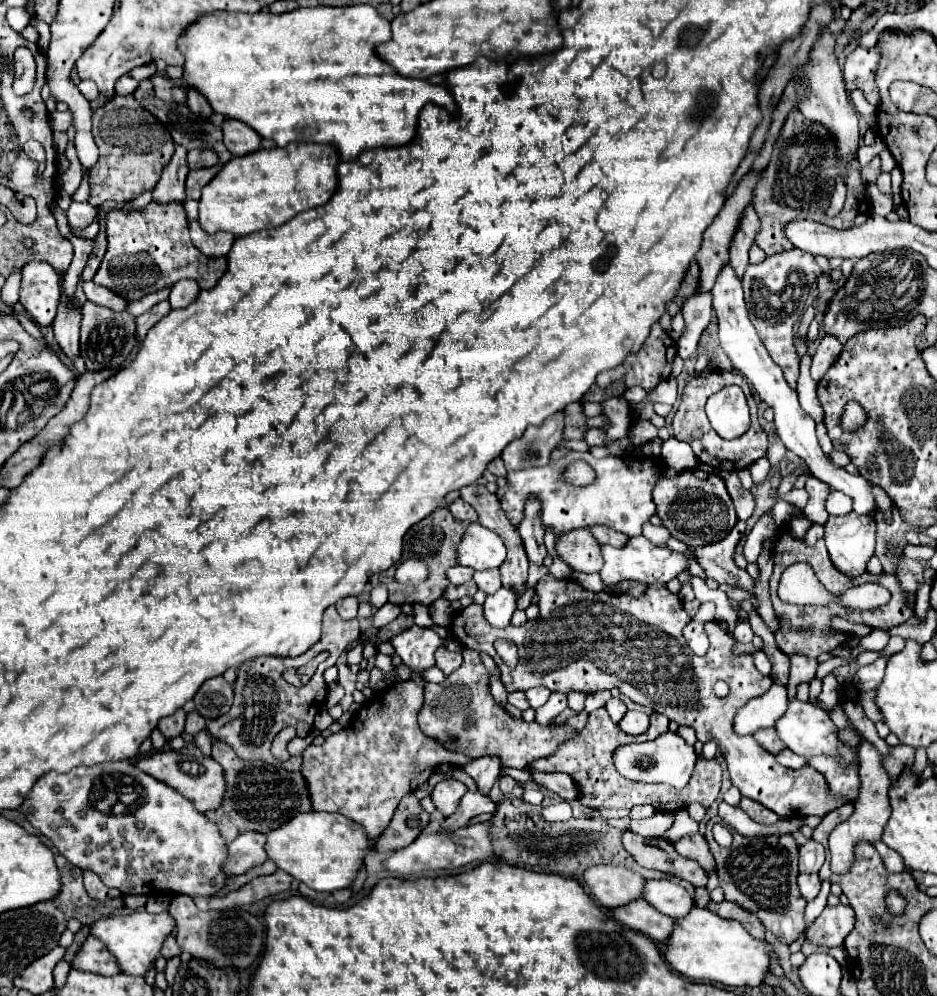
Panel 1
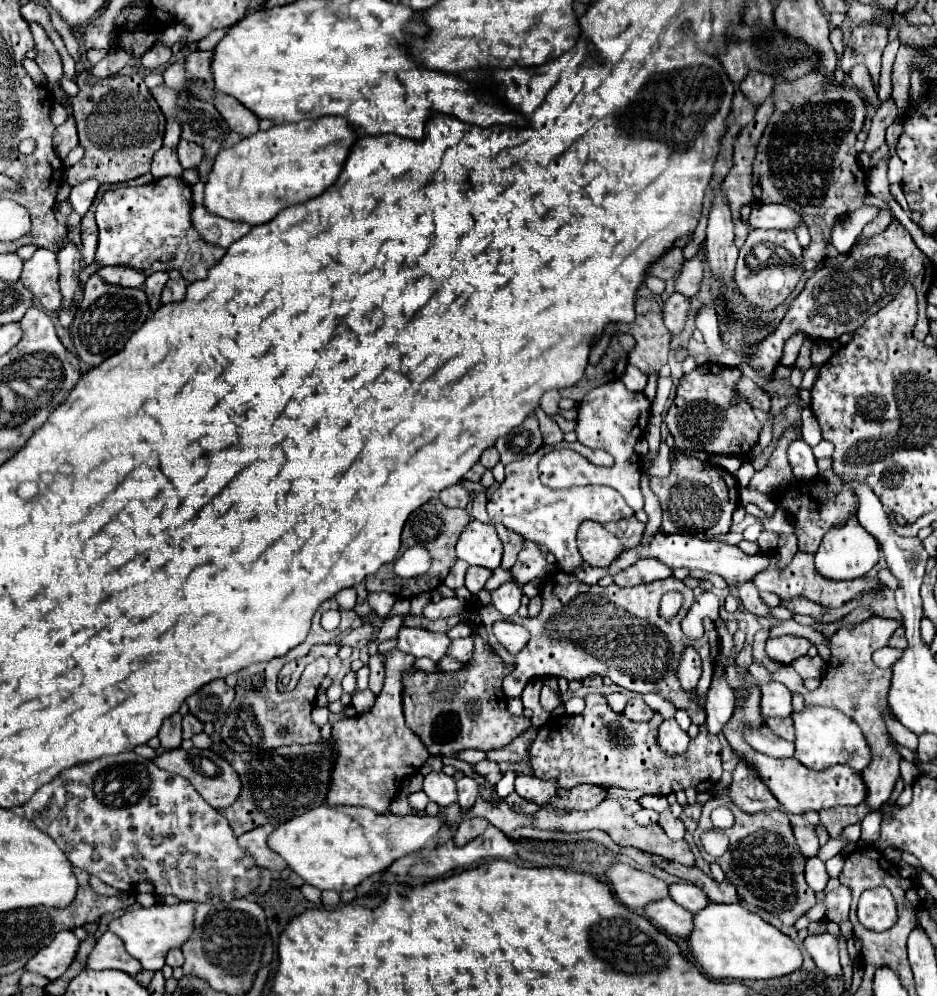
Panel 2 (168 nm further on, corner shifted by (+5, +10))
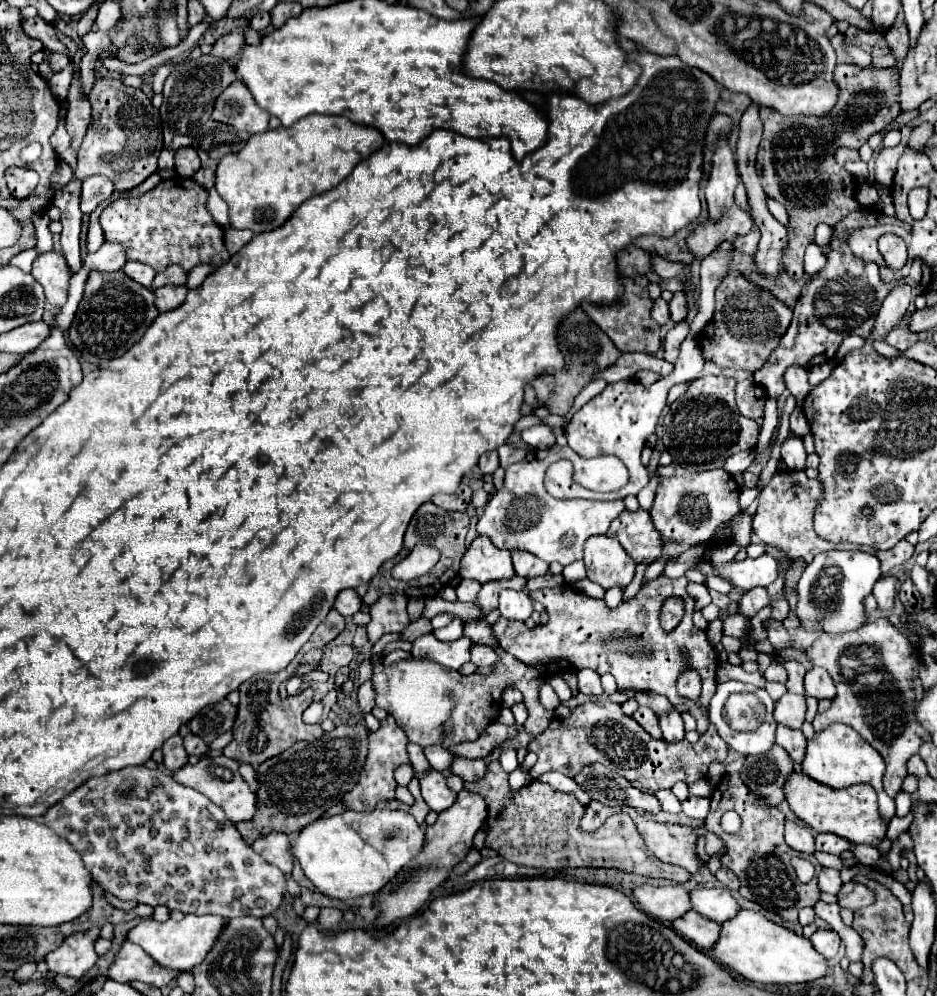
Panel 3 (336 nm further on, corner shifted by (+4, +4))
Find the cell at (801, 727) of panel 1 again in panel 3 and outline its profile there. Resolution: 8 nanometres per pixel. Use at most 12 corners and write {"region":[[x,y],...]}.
{"region":[[834,722],[808,740],[802,768],[816,782],[878,792],[882,820],[884,760],[852,726]]}

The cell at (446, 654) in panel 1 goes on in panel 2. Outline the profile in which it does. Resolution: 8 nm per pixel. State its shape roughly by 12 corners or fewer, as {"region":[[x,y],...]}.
{"region":[[471,638],[453,640],[449,656],[469,662],[473,656]]}

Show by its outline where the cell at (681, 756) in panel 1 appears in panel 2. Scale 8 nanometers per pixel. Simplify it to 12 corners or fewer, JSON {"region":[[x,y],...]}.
{"region":[[673,718],[659,726],[659,746],[681,754],[689,744],[687,732]]}

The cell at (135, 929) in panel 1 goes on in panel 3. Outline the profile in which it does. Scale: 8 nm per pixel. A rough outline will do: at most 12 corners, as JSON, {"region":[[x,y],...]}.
{"region":[[142,918],[126,940],[168,970],[192,970],[224,918]]}

